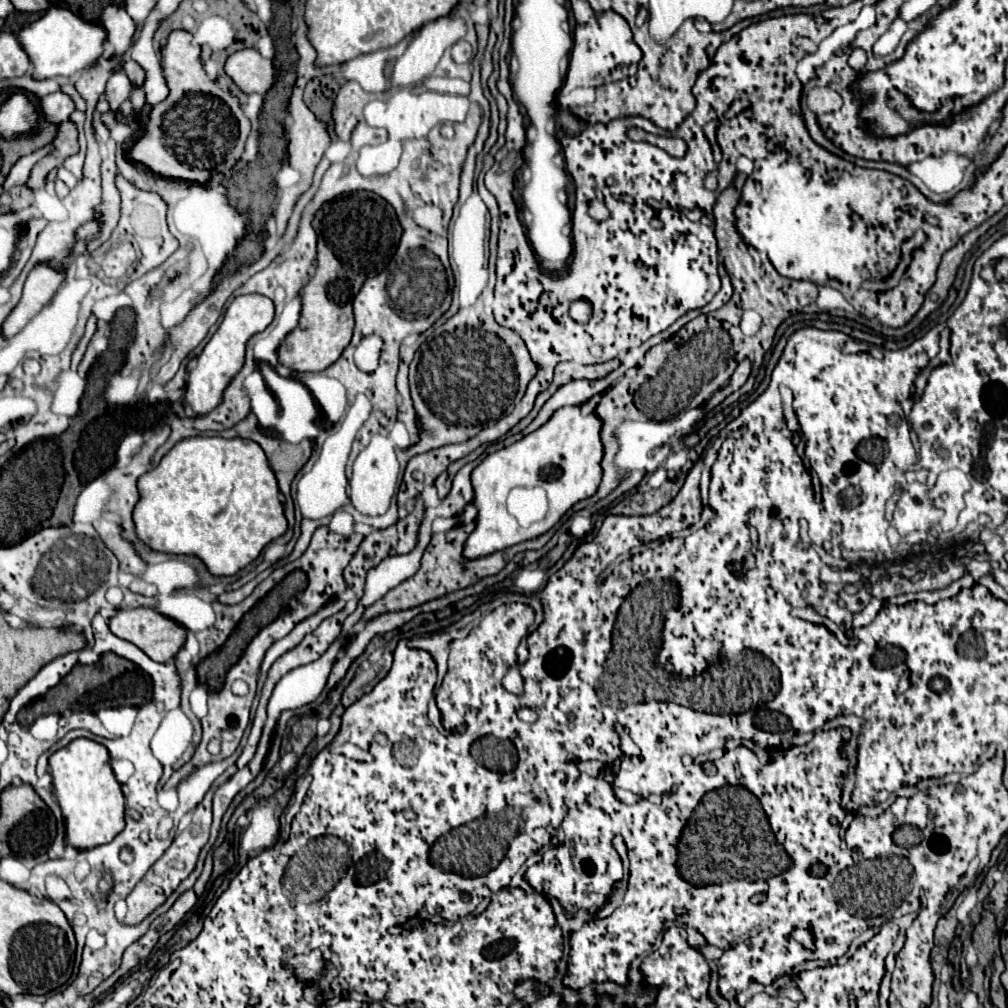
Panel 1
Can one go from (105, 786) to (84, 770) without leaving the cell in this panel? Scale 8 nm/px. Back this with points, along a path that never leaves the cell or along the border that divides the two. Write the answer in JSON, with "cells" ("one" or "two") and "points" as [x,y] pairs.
{"cells":"one","points":[[96,777]]}

